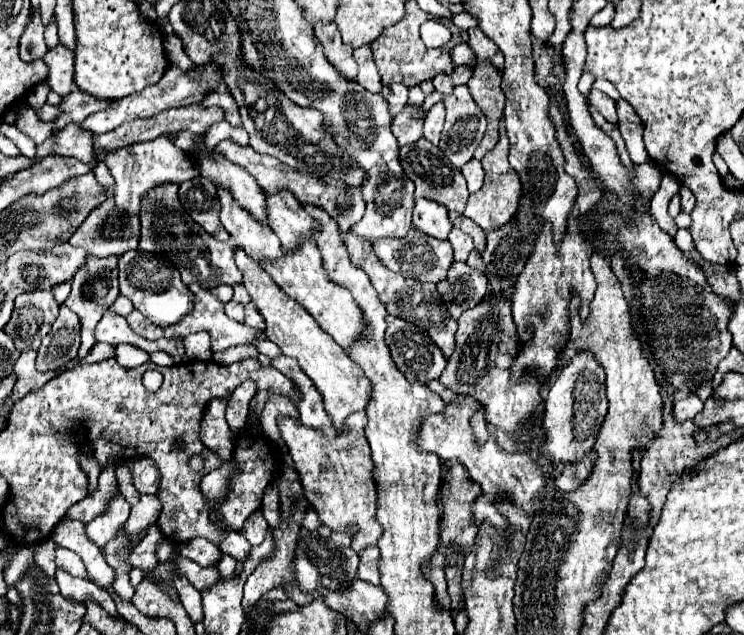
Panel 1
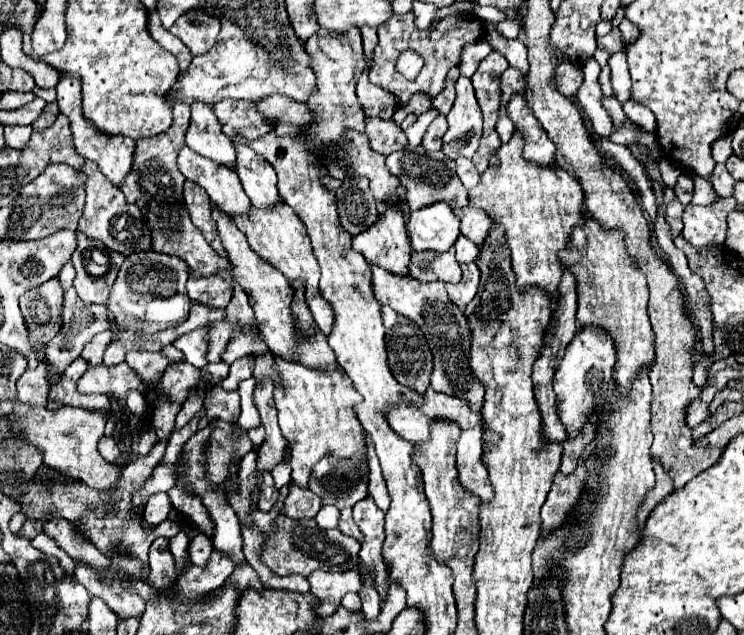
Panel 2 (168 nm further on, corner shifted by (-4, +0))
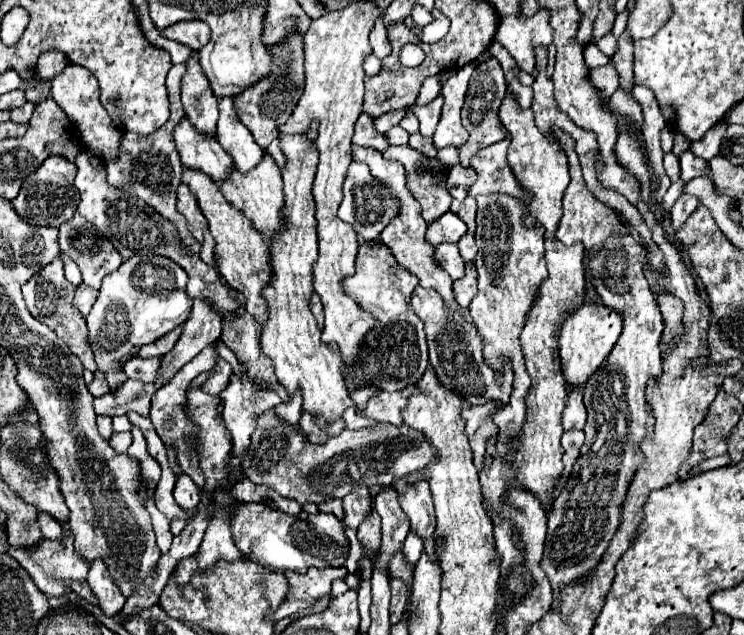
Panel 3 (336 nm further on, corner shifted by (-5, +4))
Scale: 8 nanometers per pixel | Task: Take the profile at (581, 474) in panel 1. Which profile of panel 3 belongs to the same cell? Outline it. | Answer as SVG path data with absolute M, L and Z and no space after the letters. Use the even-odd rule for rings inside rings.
M572 390L568 394L568 404L564 410L562 426L564 426L564 430L582 430L584 424L586 424L586 408L582 404L582 392Z

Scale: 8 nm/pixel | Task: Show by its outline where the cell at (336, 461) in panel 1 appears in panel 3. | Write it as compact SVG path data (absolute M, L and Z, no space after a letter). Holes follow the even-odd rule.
M314 122L306 136L282 136L282 140L280 140L280 148L288 160L286 168L282 170L282 180L284 180L284 196L286 196L286 220L290 220L290 228L286 230L286 236L282 236L282 240L278 240L278 244L268 242L270 252L272 252L274 276L272 276L272 282L266 286L266 290L262 292L262 296L266 296L266 302L270 308L270 320L262 326L260 346L262 346L262 352L274 362L276 378L278 378L280 386L286 388L288 396L294 396L296 390L300 390L302 398L304 398L302 412L312 414L312 418L318 426L328 426L328 424L336 422L344 414L346 408L352 406L352 400L348 396L348 388L346 388L346 380L344 380L344 364L342 364L338 346L322 342L320 328L316 326L316 320L308 306L310 294L314 292L312 266L318 258L314 198L312 198L312 182L314 182L314 172L316 172L316 164L318 164L318 152L312 144L314 136L316 136L316 128L318 128L318 124Z

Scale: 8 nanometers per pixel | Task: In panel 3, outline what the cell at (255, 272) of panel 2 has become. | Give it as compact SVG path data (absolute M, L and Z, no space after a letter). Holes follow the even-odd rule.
M186 170L182 174L182 182L188 184L188 188L196 194L198 204L208 220L208 230L216 240L216 264L220 274L224 276L224 280L234 288L238 286L240 292L246 296L246 310L260 322L266 324L268 320L268 306L266 300L262 296L262 290L270 284L270 276L272 276L272 264L270 264L270 250L266 246L266 242L262 240L262 236L258 236L258 232L254 232L254 228L250 228L250 222L246 220L246 216L242 216L242 212L238 212L234 206L230 206L226 202L226 198L222 196L218 184L214 184L208 176L202 176L200 172L194 170Z

